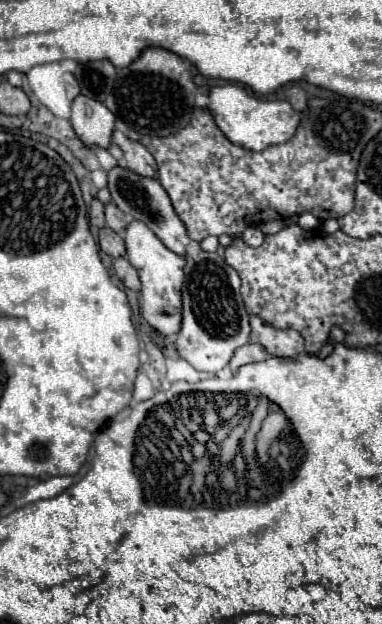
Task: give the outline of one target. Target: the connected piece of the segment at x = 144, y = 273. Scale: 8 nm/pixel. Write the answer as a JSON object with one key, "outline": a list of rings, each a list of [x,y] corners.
{"outline":[[[134,220],[124,234],[126,240],[126,252],[128,252],[128,262],[138,270],[140,282],[142,282],[142,300],[140,300],[140,312],[142,318],[162,336],[172,336],[180,332],[182,324],[182,296],[180,288],[184,282],[184,264],[186,260],[174,252],[170,252],[158,238],[156,234],[144,224]]]}

